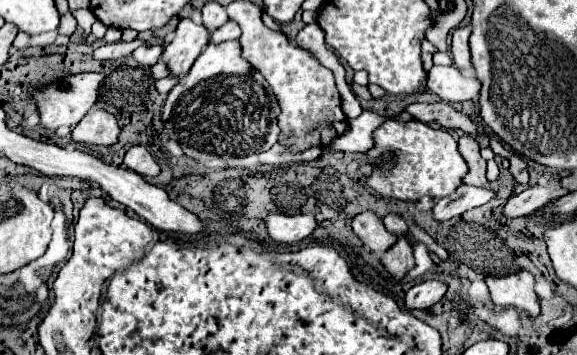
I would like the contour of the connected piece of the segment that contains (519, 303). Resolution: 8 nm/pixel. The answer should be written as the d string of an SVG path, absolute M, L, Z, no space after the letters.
M518 270L516 274L500 278L486 276L486 284L496 306L514 306L518 310L524 310L530 318L536 318L540 314L532 272Z

